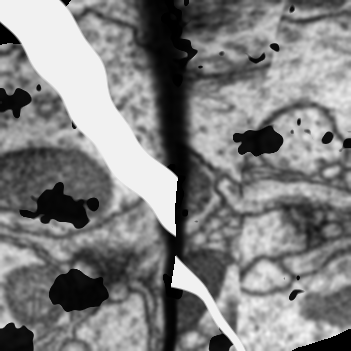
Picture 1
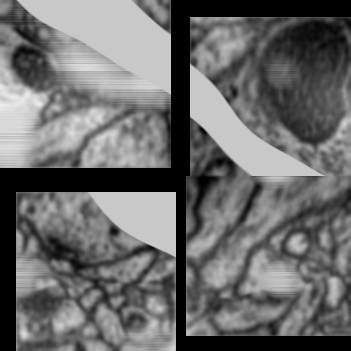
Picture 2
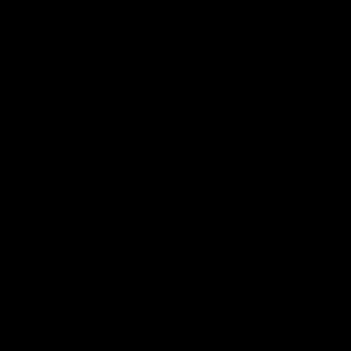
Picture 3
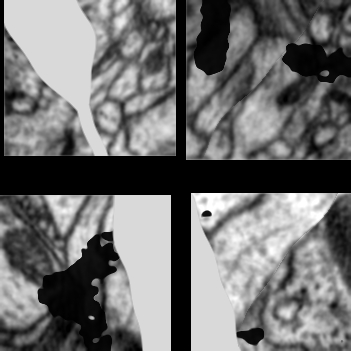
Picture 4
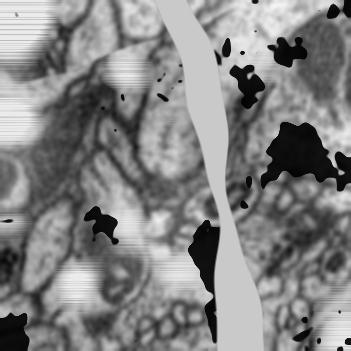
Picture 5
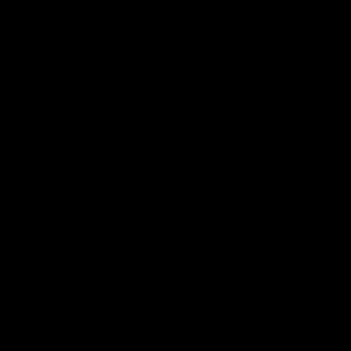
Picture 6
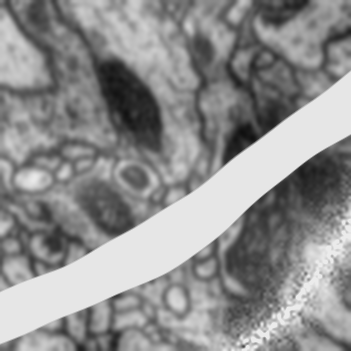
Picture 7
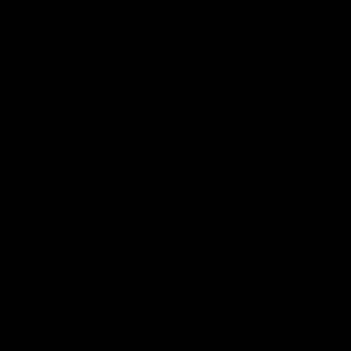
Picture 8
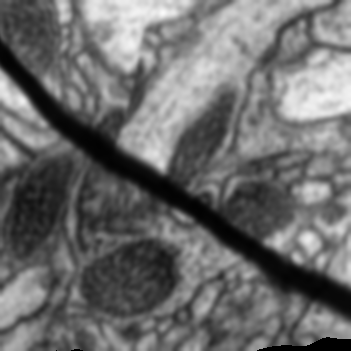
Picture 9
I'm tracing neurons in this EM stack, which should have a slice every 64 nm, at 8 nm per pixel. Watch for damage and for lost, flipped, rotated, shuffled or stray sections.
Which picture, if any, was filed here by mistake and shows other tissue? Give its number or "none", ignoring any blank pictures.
1

